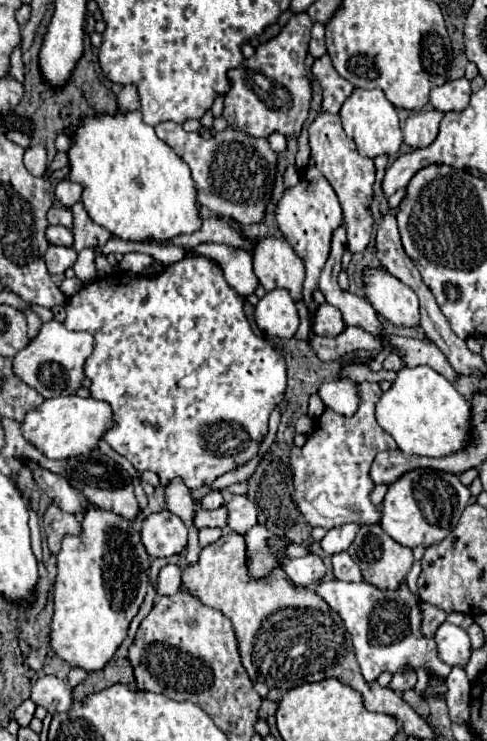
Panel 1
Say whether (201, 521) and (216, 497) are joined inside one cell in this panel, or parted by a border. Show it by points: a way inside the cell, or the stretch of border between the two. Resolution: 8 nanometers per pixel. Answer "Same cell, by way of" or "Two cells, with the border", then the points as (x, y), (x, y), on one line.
Two cells, with the border (200, 508), (204, 510), (213, 510), (218, 509), (219, 507), (221, 507), (221, 505), (225, 504)

